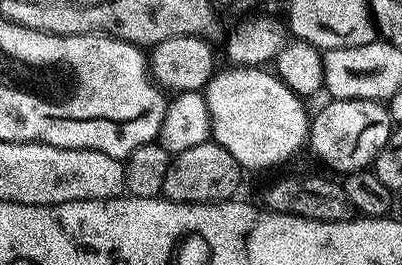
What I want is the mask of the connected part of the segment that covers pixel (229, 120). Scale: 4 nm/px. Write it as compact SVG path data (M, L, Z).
M234 65L229 69L219 70L204 88L213 142L228 149L243 169L268 167L292 156L308 139L308 111L303 100L277 74L262 67Z

